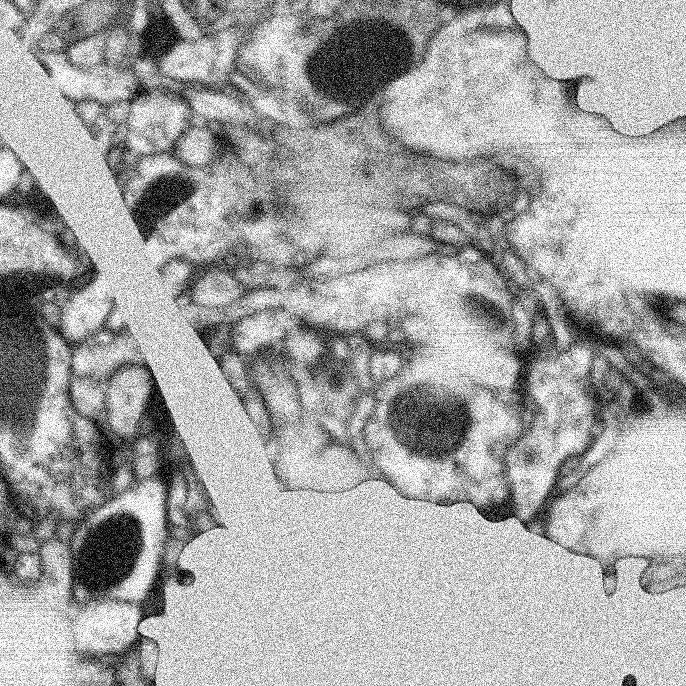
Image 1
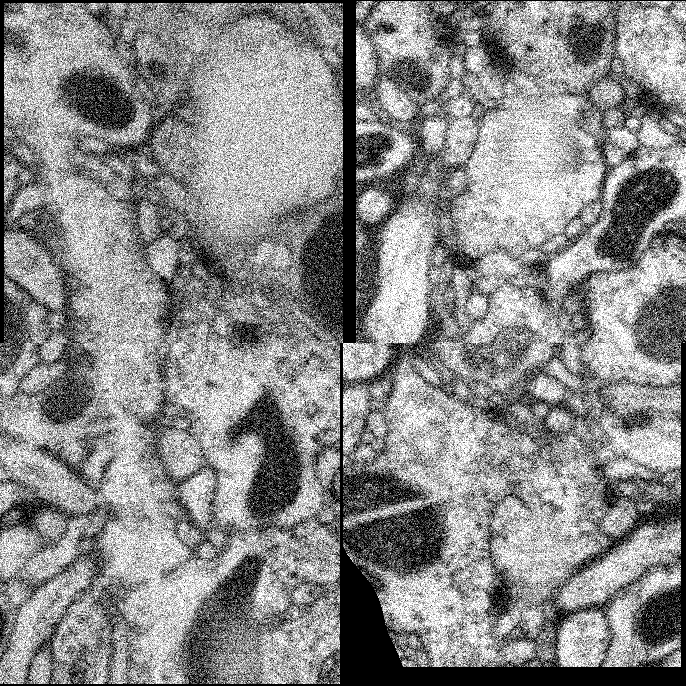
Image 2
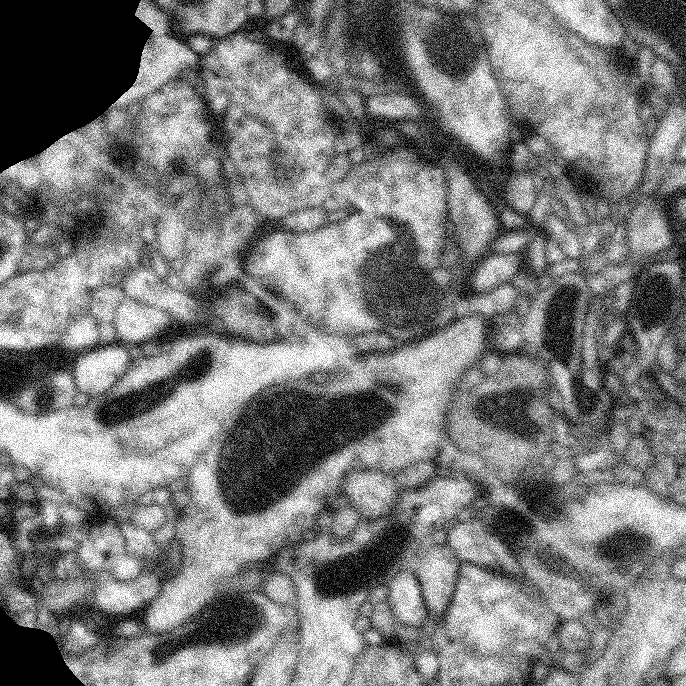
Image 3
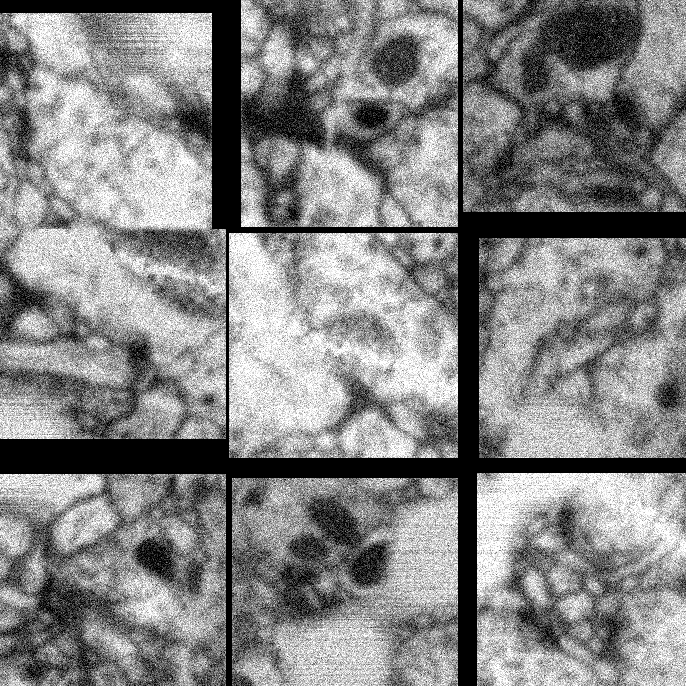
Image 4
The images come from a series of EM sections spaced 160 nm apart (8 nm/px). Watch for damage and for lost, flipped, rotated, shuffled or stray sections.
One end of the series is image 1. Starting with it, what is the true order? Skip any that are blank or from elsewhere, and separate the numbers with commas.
1, 2, 3, 4

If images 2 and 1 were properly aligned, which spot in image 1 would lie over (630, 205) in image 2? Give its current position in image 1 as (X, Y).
(555, 431)

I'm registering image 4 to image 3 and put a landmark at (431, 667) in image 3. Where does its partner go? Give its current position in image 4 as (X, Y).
(33, 529)

